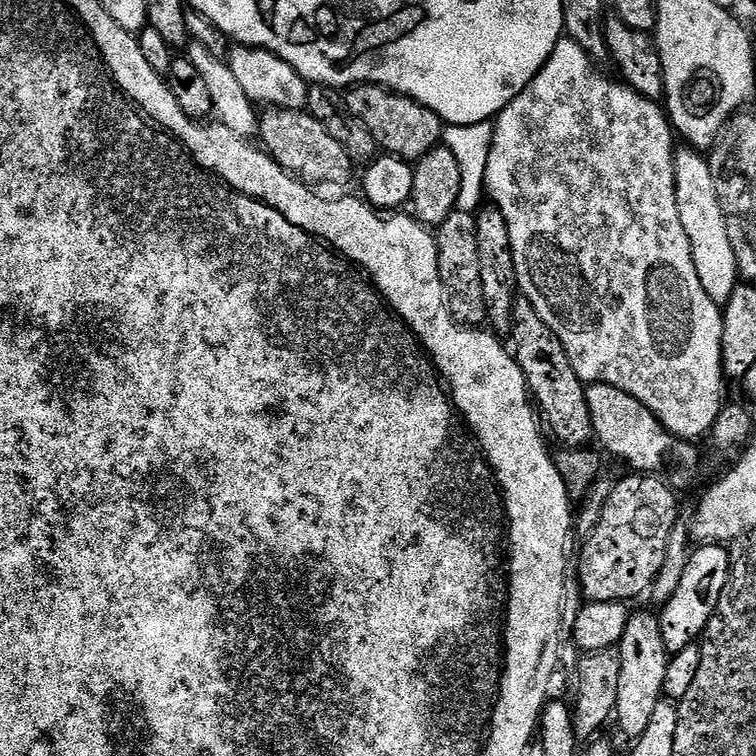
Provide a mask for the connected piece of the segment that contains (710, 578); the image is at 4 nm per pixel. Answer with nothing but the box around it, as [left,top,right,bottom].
[658,544,728,654]

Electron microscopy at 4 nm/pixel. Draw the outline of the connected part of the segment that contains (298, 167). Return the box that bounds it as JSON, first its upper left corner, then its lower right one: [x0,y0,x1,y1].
[258,107,354,186]

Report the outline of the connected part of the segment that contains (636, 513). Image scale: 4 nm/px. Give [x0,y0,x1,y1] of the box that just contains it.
[578,474,678,602]

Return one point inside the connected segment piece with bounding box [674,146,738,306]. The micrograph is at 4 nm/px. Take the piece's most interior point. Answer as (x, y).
(698, 206)

